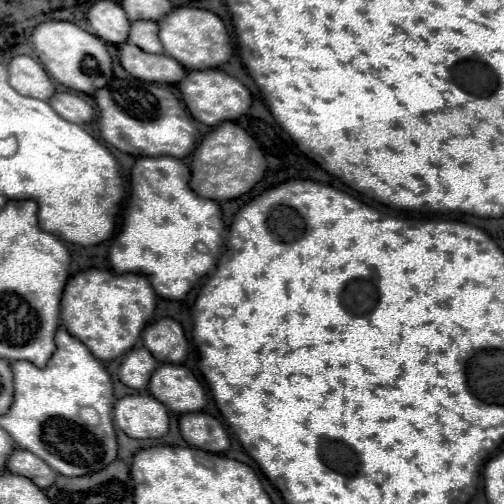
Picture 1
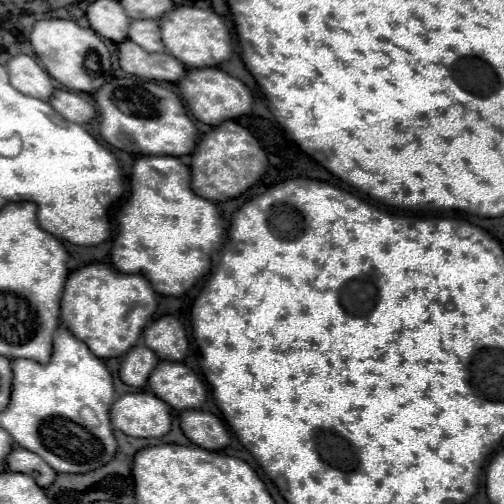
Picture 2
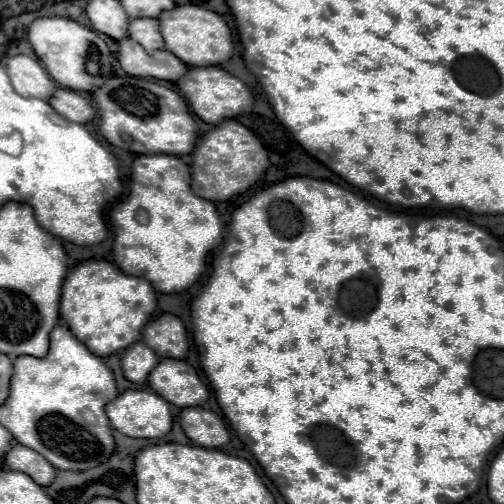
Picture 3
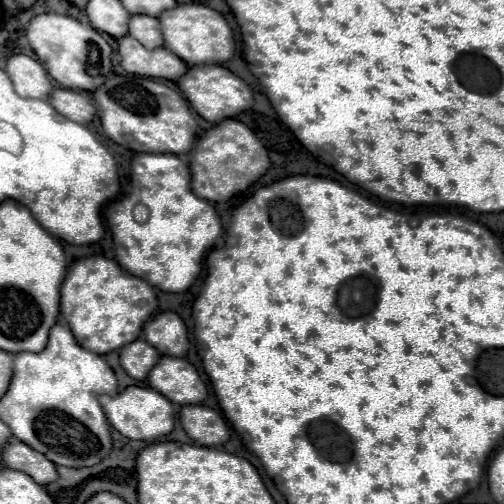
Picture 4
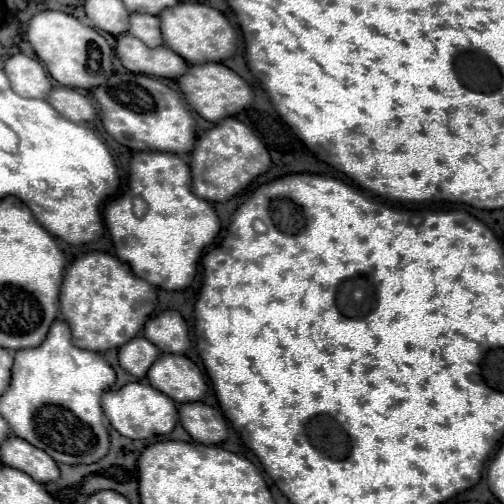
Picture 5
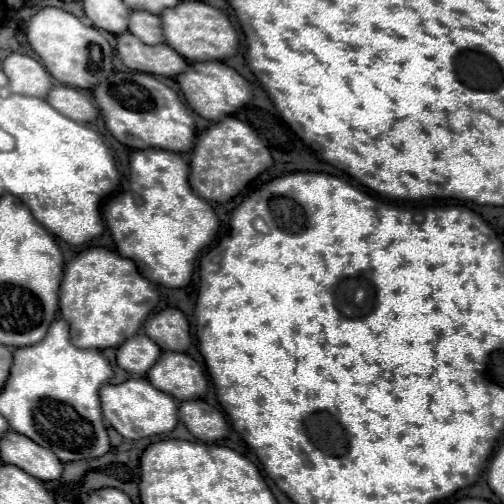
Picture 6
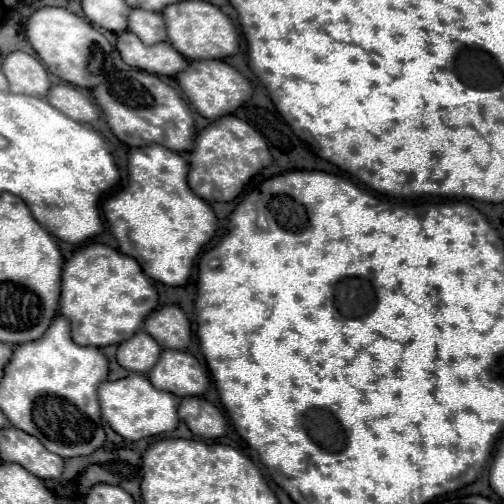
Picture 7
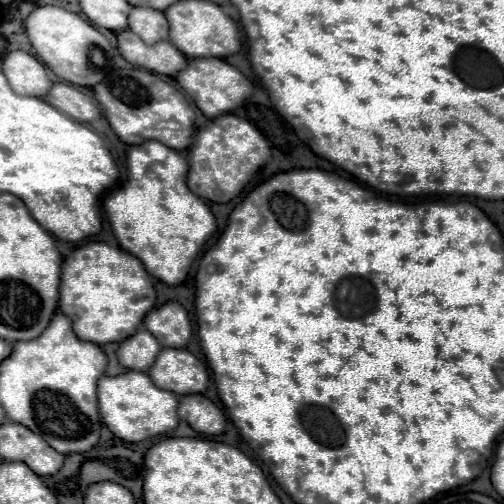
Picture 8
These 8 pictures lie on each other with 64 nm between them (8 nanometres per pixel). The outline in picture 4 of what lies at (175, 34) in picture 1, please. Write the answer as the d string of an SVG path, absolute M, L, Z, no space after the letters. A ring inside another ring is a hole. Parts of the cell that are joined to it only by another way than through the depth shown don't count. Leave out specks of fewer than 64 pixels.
M180 4L160 14L164 46L186 64L224 64L234 54L234 36L224 16L202 4Z

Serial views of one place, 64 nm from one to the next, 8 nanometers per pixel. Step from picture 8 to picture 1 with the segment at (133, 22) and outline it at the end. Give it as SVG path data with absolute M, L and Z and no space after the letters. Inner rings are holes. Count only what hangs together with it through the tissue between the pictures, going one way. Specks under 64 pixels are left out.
M148 20L132 22L128 42L136 44L144 52L152 52L152 54L162 54L164 52L162 44L158 40L158 24L156 22L148 22Z

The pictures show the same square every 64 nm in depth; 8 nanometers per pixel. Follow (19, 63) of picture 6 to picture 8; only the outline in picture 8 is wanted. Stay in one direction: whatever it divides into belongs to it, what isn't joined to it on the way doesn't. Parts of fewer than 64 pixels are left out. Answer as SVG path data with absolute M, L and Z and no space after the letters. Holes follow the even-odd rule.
M14 50L4 58L4 76L8 78L12 90L20 96L44 98L52 86L46 68L28 52Z

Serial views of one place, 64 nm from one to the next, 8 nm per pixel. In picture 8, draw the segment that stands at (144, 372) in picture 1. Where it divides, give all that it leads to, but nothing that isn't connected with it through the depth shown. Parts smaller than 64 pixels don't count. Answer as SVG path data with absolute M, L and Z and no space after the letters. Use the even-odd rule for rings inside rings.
M138 330L134 336L124 340L118 348L118 362L128 370L148 372L160 352L158 340L148 330Z

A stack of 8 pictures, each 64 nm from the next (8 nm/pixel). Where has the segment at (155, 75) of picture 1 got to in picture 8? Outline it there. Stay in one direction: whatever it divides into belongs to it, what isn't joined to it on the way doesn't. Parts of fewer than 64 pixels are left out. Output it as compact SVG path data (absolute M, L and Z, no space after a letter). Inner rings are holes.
M122 30L118 34L118 50L126 62L138 68L146 68L154 74L174 78L180 70L188 66L186 56L170 40L148 46L132 30Z

